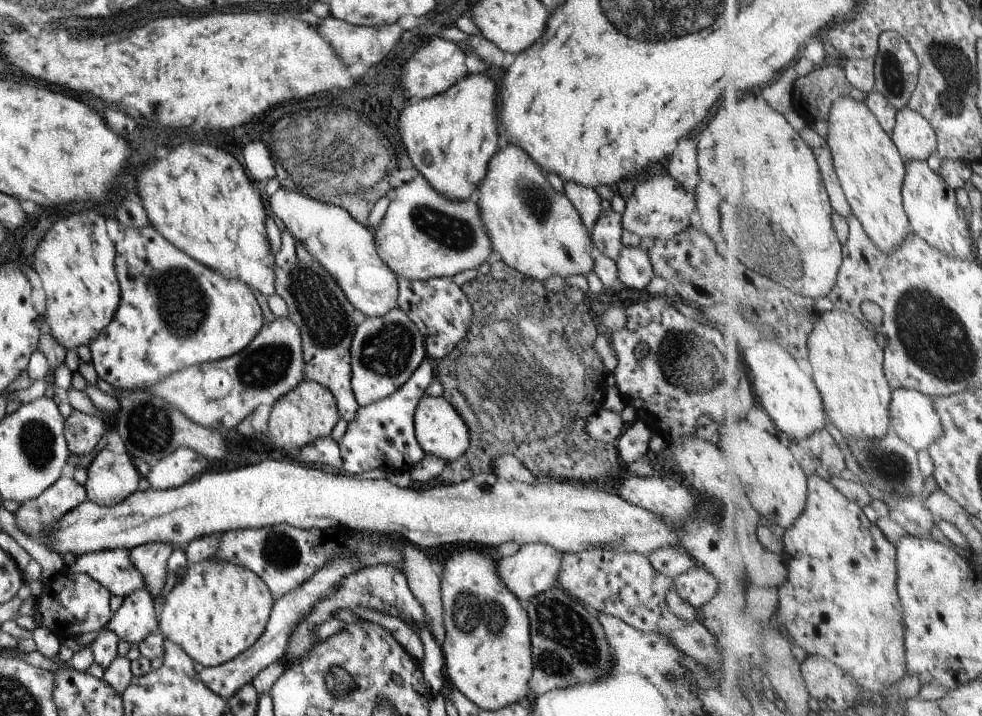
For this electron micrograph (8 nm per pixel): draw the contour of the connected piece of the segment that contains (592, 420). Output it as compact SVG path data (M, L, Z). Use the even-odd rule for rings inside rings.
M601 408L597 414L587 417L585 432L597 442L613 443L621 435L625 426L617 412Z

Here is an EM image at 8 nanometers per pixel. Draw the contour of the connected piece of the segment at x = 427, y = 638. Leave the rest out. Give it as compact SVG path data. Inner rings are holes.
M421 625L419 629L419 640L421 640L421 646L423 646L423 658L418 662L421 676L423 676L425 684L429 686L431 694L441 692L445 676L440 646L435 644L435 640L431 638L428 628Z

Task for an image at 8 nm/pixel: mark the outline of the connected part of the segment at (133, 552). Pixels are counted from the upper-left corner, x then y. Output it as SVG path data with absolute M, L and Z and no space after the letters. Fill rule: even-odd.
M159 542L141 544L129 550L131 564L143 576L145 589L153 598L152 602L155 604L154 610L157 614L162 607L161 590L165 588L163 582L165 582L166 562L171 556L171 552L173 552L173 548L169 544Z

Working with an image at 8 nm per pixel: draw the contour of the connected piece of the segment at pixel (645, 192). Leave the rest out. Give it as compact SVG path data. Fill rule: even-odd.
M657 174L643 184L637 184L632 195L625 202L625 211L620 215L623 231L635 234L638 238L669 240L694 224L695 198L692 192L685 192L667 174Z

